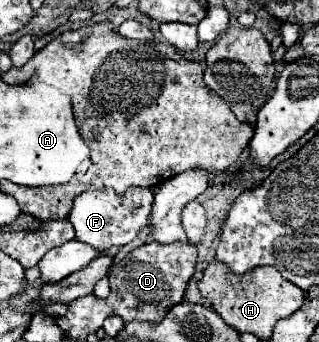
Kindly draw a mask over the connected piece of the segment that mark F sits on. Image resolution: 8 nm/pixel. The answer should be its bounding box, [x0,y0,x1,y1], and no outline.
[69,190,145,250]

